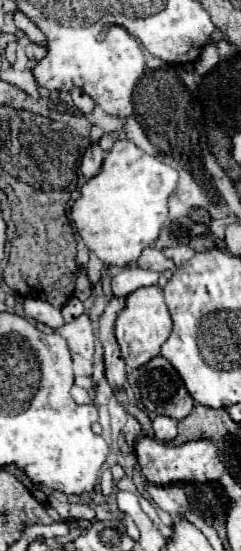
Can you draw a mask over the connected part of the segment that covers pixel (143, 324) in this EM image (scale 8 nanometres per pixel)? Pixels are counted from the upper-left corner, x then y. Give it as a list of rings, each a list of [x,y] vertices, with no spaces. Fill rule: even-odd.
[[[147,286],[131,292],[127,296],[127,304],[123,312],[117,318],[115,324],[115,334],[117,342],[121,346],[121,354],[127,362],[129,368],[139,368],[147,364],[151,358],[159,356],[161,344],[169,338],[171,334],[171,316],[163,298],[163,290],[159,286]]]

